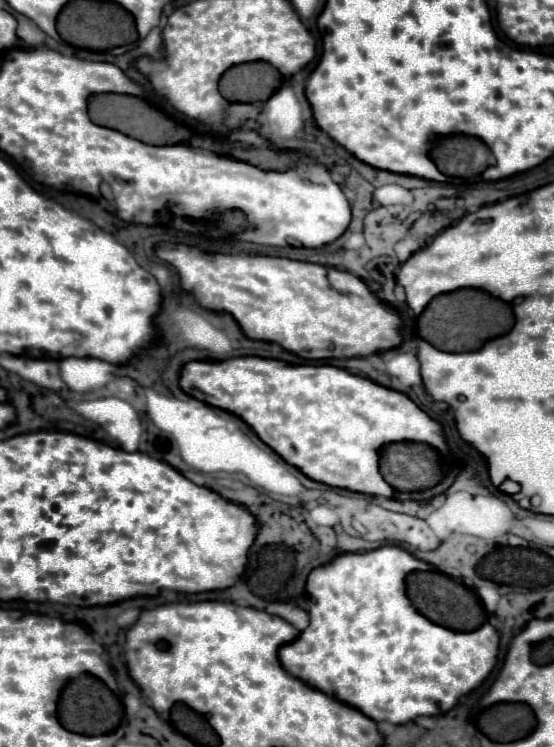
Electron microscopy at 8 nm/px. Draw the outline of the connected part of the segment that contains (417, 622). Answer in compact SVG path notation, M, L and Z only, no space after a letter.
M385 545L385 547L379 547L379 549L373 549L373 551L365 551L365 553L341 553L337 555L335 559L331 559L329 563L321 565L321 567L315 567L309 577L307 577L307 583L305 583L305 591L309 593L309 603L307 603L307 613L309 613L309 625L301 631L301 635L291 641L291 643L285 643L281 649L279 649L279 661L281 665L297 679L301 679L303 683L307 683L309 687L317 689L317 691L325 691L325 695L337 699L337 701L343 701L355 709L359 709L363 715L367 715L369 719L373 721L387 721L387 723L407 723L407 721L413 721L415 717L421 717L421 715L439 715L439 713L445 713L449 711L457 699L461 695L467 695L469 691L473 691L475 687L479 687L483 683L483 679L491 673L491 669L495 667L495 661L497 661L497 647L499 647L499 635L495 631L495 627L491 623L485 623L485 627L479 627L477 631L469 631L469 633L459 633L459 631L445 631L445 627L433 627L433 623L429 619L425 619L415 607L413 603L407 599L407 593L405 593L405 575L411 573L411 571L425 571L425 569L431 569L429 563L421 561L421 559L415 559L411 553L407 553L405 549L401 547L395 547L395 545Z

